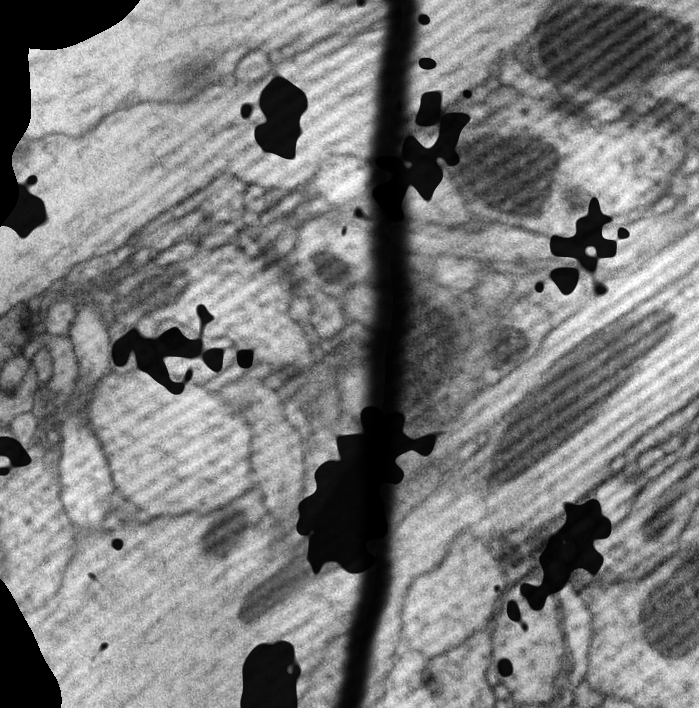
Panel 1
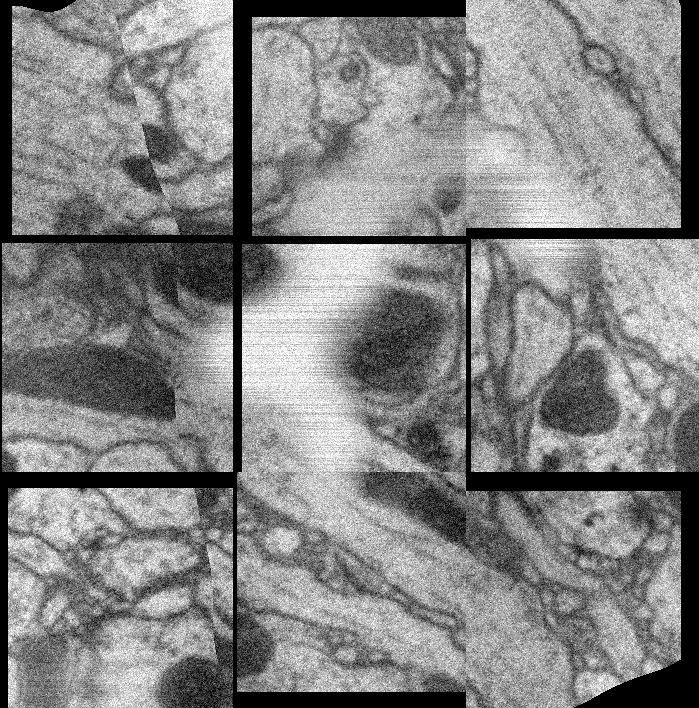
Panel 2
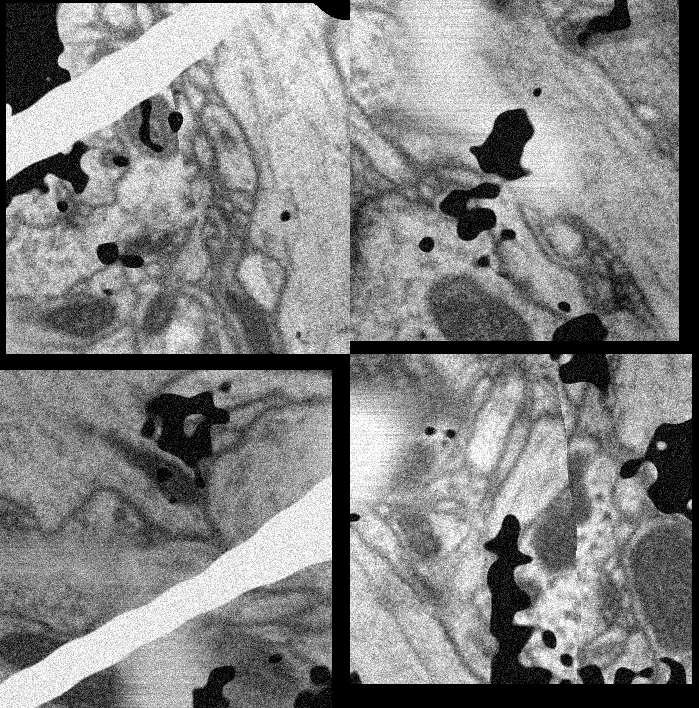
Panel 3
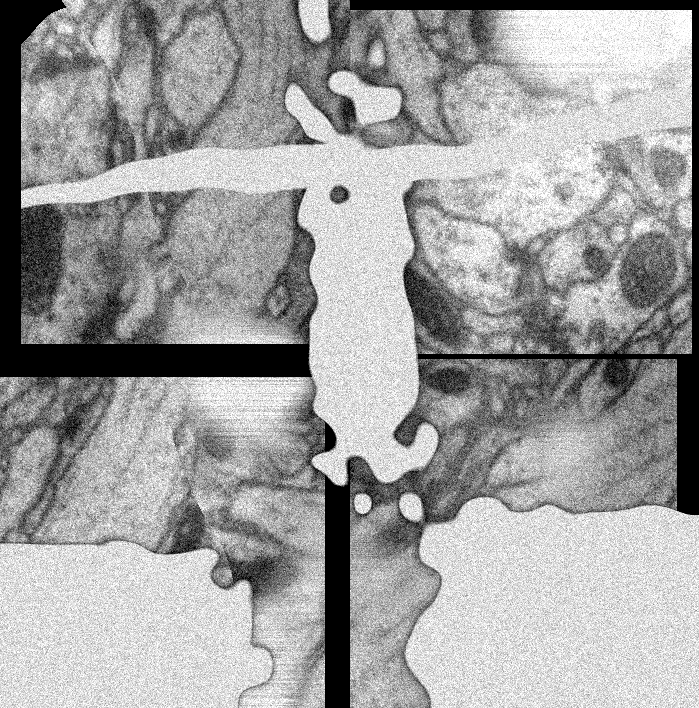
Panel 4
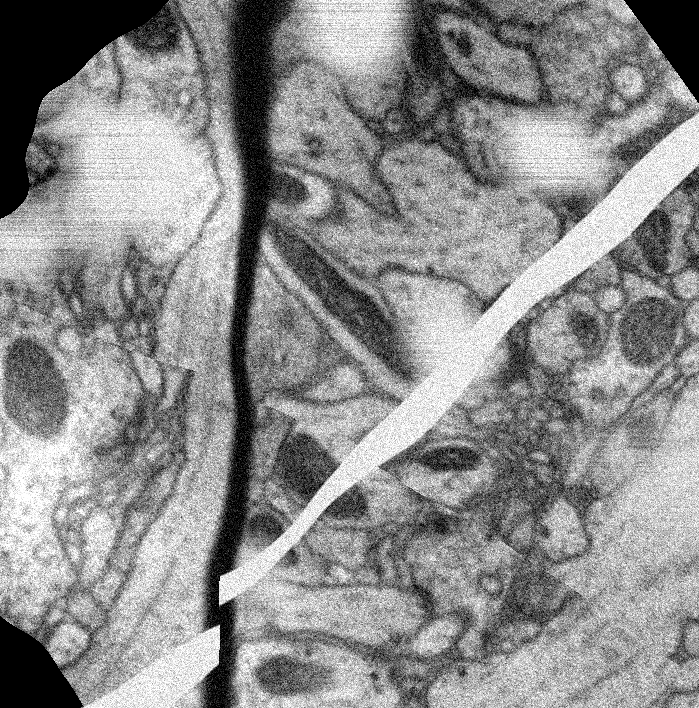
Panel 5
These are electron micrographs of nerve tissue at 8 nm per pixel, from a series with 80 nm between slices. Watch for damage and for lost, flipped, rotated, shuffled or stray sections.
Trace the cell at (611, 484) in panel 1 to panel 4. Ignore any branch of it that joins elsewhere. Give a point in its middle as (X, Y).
(143, 309)

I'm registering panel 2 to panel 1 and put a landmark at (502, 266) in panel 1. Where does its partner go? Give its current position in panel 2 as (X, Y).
(490, 411)

